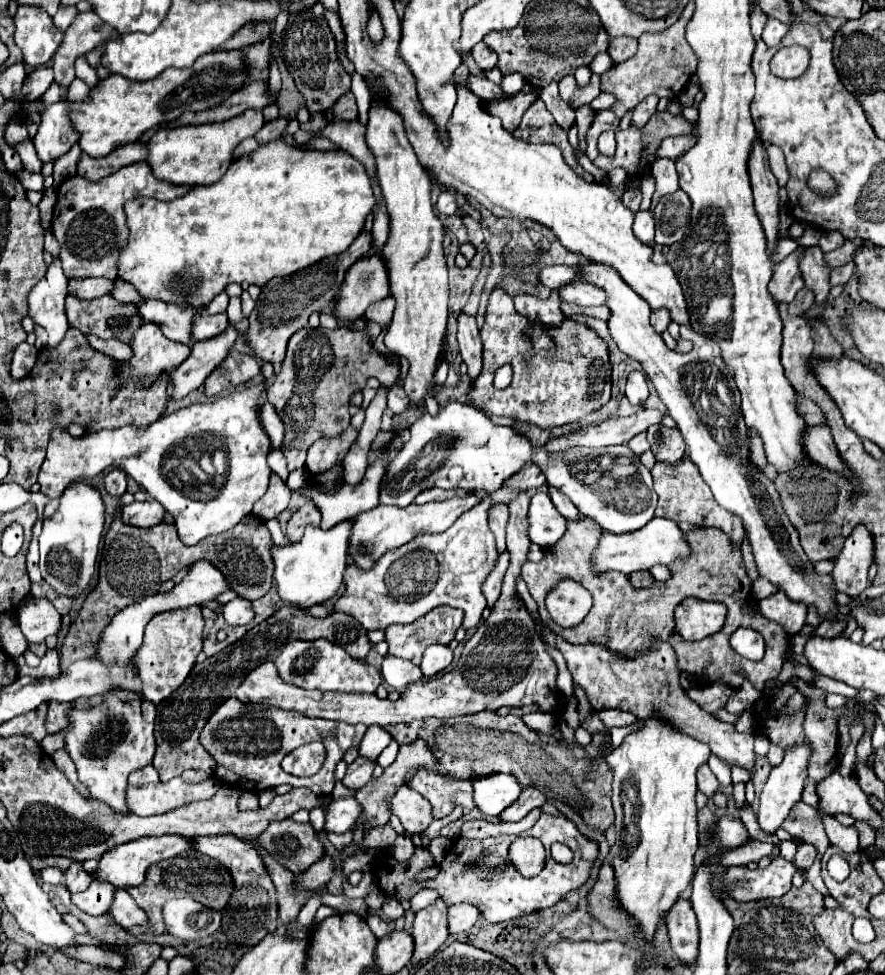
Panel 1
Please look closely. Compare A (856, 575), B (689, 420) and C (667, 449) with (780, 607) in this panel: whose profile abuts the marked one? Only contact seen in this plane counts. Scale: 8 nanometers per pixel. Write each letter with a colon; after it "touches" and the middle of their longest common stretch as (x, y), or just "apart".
A: apart
B: touches (792, 598)
C: apart

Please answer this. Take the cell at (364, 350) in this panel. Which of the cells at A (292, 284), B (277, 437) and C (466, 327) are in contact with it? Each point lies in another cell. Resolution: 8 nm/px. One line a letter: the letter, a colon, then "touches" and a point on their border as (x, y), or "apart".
A: touches (287, 344)
B: touches (280, 418)
C: apart

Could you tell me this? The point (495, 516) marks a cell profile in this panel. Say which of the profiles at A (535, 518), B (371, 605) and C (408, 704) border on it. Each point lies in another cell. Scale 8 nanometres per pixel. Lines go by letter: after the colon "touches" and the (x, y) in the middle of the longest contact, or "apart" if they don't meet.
A: apart
B: touches (491, 532)
C: touches (505, 527)

